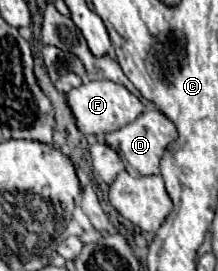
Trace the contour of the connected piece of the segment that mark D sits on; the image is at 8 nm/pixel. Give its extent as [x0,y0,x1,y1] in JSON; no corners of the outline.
[104,105,176,176]

